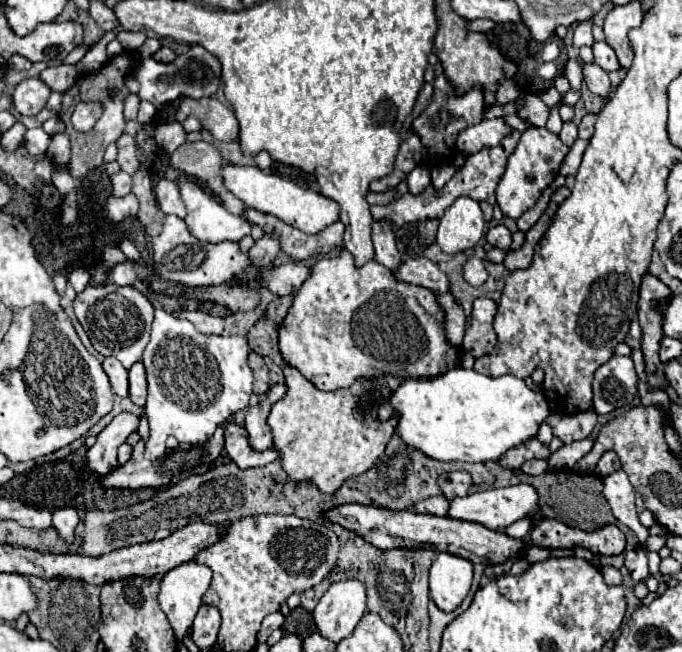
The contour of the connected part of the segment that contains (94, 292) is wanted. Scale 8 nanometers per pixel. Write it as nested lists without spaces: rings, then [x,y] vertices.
[[[89,283],[81,293],[77,293],[73,301],[73,311],[89,335],[95,351],[103,357],[115,357],[129,369],[133,363],[141,361],[143,349],[149,343],[149,331],[153,323],[153,305],[147,297],[143,297],[137,289],[125,287],[121,297],[121,287],[115,283],[95,285]]]

